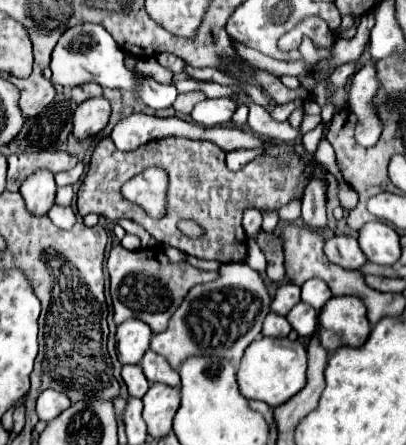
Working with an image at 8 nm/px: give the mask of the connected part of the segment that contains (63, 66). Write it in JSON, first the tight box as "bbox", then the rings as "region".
{"bbox":[51,24,139,90],"region":[[[79,24],[69,28],[57,42],[51,58],[53,82],[61,86],[77,86],[85,82],[97,82],[105,88],[125,88],[133,90],[139,78],[123,64],[123,50],[117,46],[113,36],[99,24]]]}

